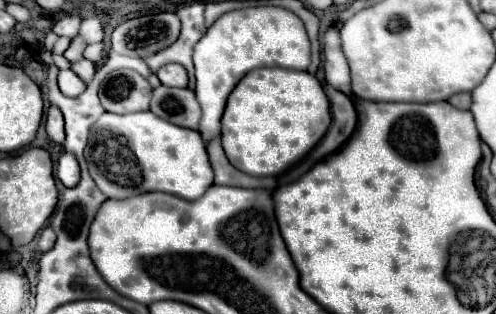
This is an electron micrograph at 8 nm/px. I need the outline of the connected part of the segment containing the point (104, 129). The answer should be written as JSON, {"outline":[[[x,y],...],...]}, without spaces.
{"outline":[[[151,111],[127,115],[103,113],[91,127],[85,157],[91,177],[109,199],[163,191],[191,201],[199,199],[199,195],[213,185],[213,169],[201,135],[185,127],[175,127]]]}

